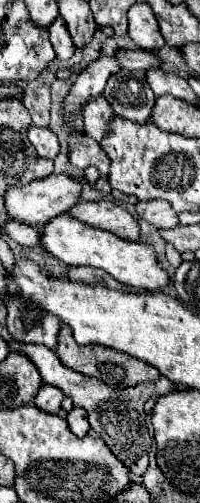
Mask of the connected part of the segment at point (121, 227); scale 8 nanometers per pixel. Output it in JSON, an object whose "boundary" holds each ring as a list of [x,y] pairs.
{"boundary":[[[82,201],[76,207],[72,207],[68,213],[72,213],[74,219],[88,223],[90,227],[110,231],[126,241],[138,241],[138,223],[120,205],[114,205],[110,201],[98,201],[98,203]]]}

